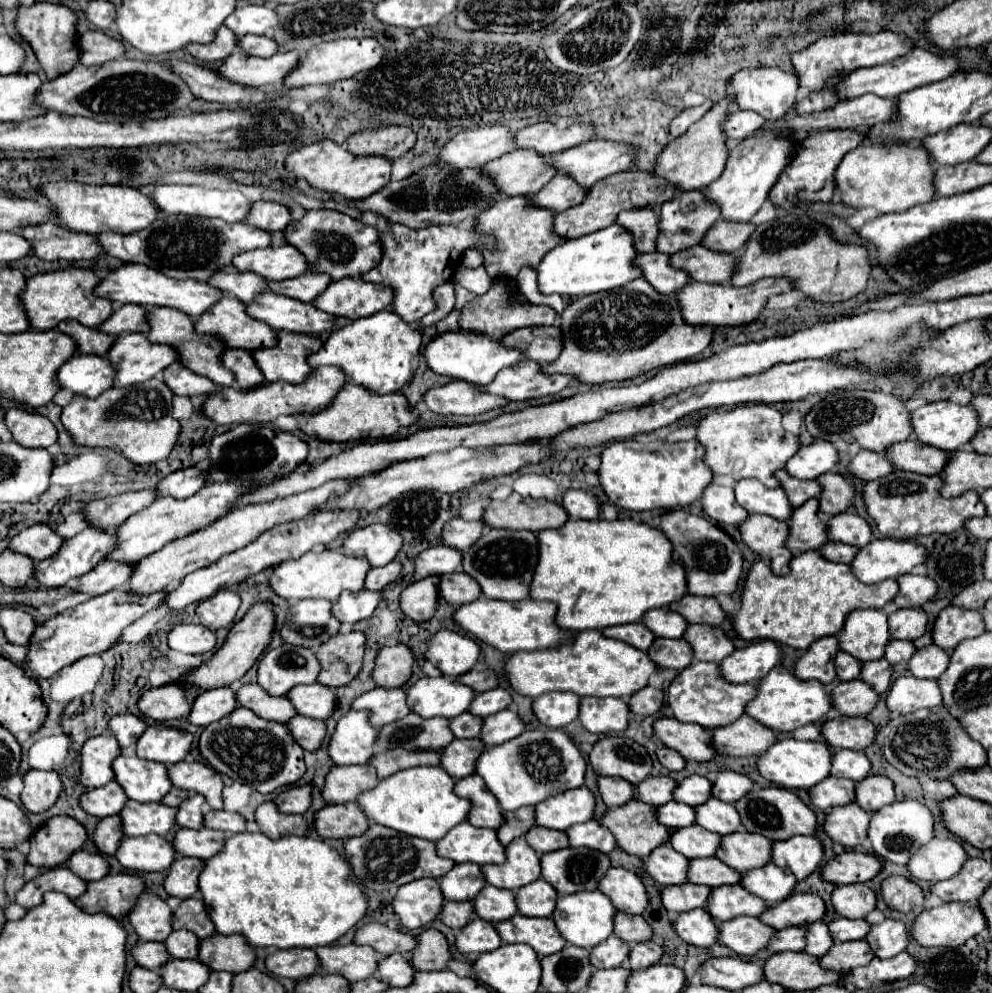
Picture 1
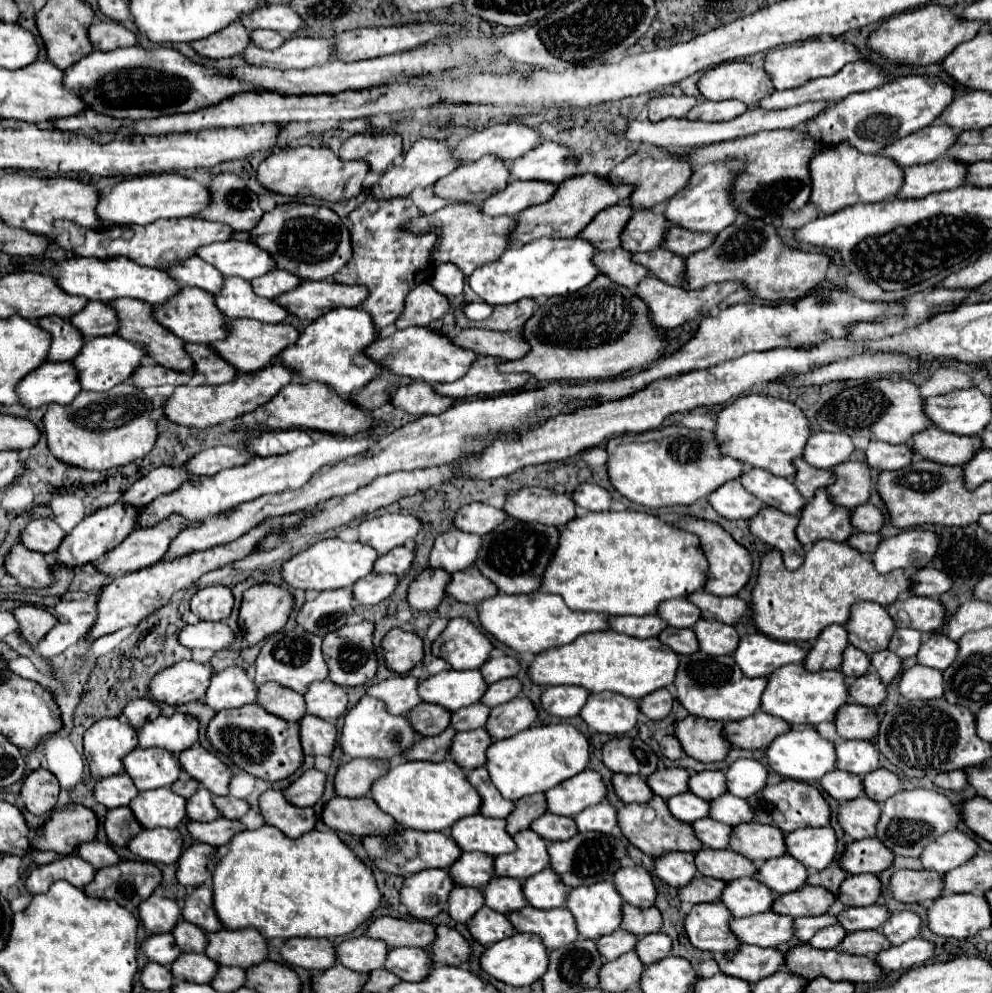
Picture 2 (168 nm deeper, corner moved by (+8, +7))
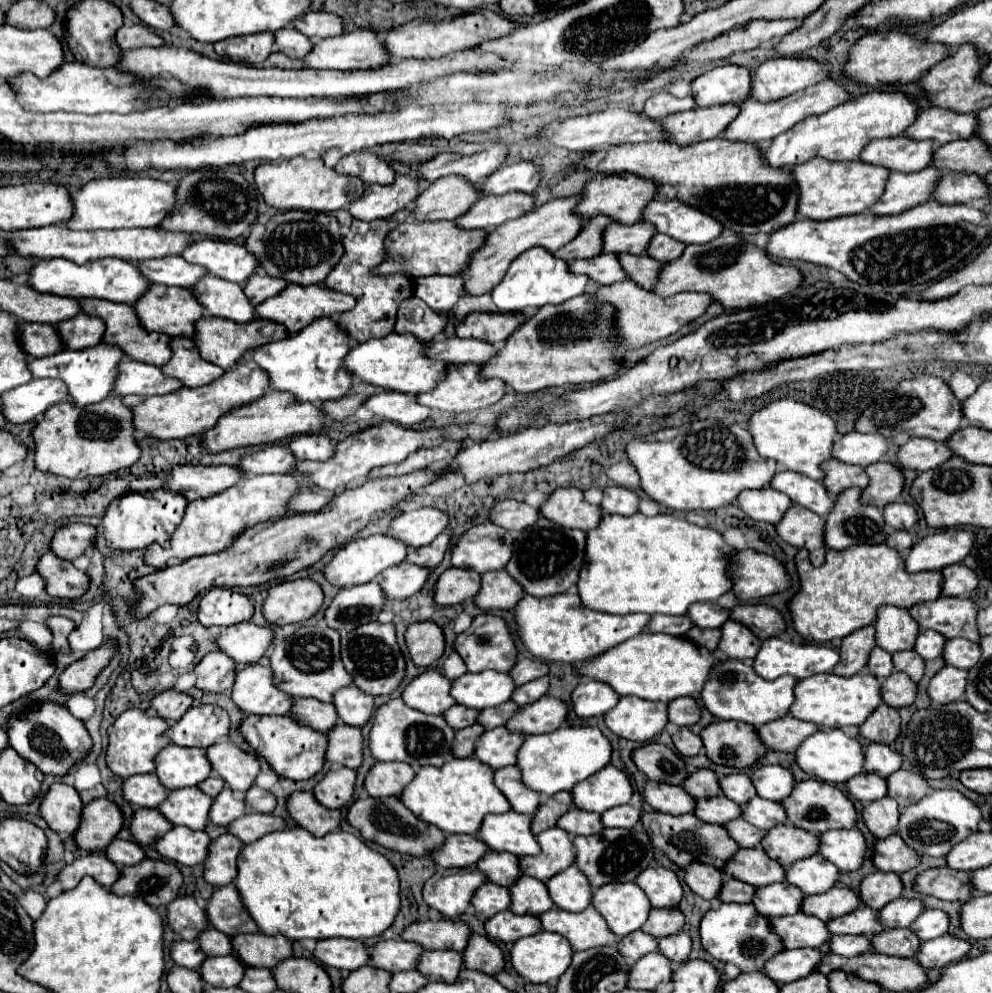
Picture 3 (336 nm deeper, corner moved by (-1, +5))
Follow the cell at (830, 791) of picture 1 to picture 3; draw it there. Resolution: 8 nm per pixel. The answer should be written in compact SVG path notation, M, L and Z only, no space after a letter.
M861 773L859 777L847 781L847 789L855 799L863 803L873 803L887 795L887 781L875 773Z

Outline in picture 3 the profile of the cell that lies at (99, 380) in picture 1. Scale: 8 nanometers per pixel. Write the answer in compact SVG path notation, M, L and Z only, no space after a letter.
M33 379L27 385L1 395L3 417L9 423L27 423L45 413L51 405L67 401L67 389L57 379Z

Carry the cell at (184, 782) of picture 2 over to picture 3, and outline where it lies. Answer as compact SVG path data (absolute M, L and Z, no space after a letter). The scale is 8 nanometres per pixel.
M211 775L211 777L207 777L203 783L199 783L199 787L201 787L209 797L217 797L217 795L221 793L221 789L225 787L225 781L223 781L221 777L217 777L217 775Z

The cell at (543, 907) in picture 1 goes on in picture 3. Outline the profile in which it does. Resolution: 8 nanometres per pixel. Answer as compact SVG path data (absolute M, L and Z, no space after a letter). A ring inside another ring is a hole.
M575 865L551 877L547 883L547 889L555 905L565 911L583 911L591 905L593 889L589 885L589 879ZM573 905L579 905L579 907L573 907Z

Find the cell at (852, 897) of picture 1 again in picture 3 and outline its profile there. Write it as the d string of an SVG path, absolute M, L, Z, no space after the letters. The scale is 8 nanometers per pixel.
M875 871L867 875L861 881L861 889L859 889L863 903L875 911L883 909L889 901L897 899L901 891L903 891L903 883L899 875L883 873L883 871Z

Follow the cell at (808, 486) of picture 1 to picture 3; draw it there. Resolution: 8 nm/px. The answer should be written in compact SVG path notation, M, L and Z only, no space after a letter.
M831 459L823 463L823 471L825 471L825 487L833 495L839 495L849 487L865 489L869 483L869 477L861 465L845 465L843 461Z

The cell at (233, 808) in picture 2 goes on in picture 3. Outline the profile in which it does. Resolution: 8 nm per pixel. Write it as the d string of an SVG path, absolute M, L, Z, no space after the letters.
M253 785L249 791L247 791L247 805L253 809L253 811L259 811L259 813L273 813L275 805L277 805L277 799L271 791L265 791L257 785Z

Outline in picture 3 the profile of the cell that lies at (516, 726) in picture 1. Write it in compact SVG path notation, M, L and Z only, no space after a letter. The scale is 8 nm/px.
M541 697L539 701L525 705L507 721L507 729L533 735L533 733L551 733L561 727L567 719L567 705L557 697Z

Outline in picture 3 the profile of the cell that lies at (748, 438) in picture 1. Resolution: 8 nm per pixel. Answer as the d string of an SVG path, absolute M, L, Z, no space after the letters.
M779 399L751 415L749 431L759 455L775 459L781 467L789 471L797 471L813 479L823 479L821 463L833 457L831 451L837 437L835 421L826 413L793 399Z

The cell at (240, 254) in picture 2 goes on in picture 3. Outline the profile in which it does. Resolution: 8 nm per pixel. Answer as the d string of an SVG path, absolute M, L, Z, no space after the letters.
M217 239L195 241L181 253L181 257L205 267L207 273L215 277L235 281L239 285L245 283L257 267L257 259L243 245Z

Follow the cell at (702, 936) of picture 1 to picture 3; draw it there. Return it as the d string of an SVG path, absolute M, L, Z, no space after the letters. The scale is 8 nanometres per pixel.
M721 903L709 909L701 921L701 941L703 941L703 949L711 953L717 961L733 963L745 973L763 971L765 961L769 961L773 955L783 951L781 939L777 937L777 933L773 933L769 919L757 913L753 903L747 905Z

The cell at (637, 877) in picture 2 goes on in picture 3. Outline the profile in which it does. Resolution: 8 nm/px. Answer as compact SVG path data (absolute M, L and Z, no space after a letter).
M665 867L645 869L635 883L645 891L653 907L677 907L683 897L683 887L677 875Z

